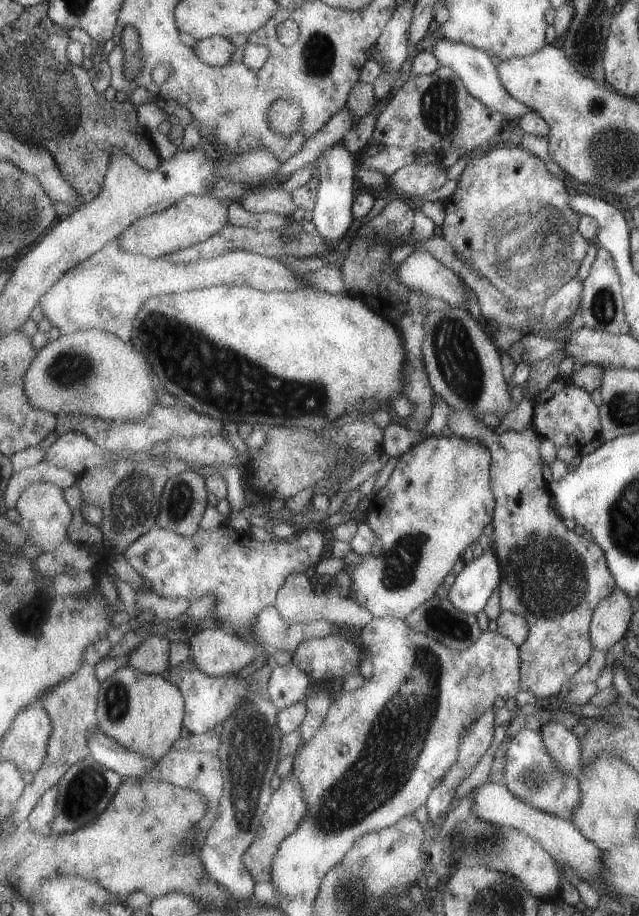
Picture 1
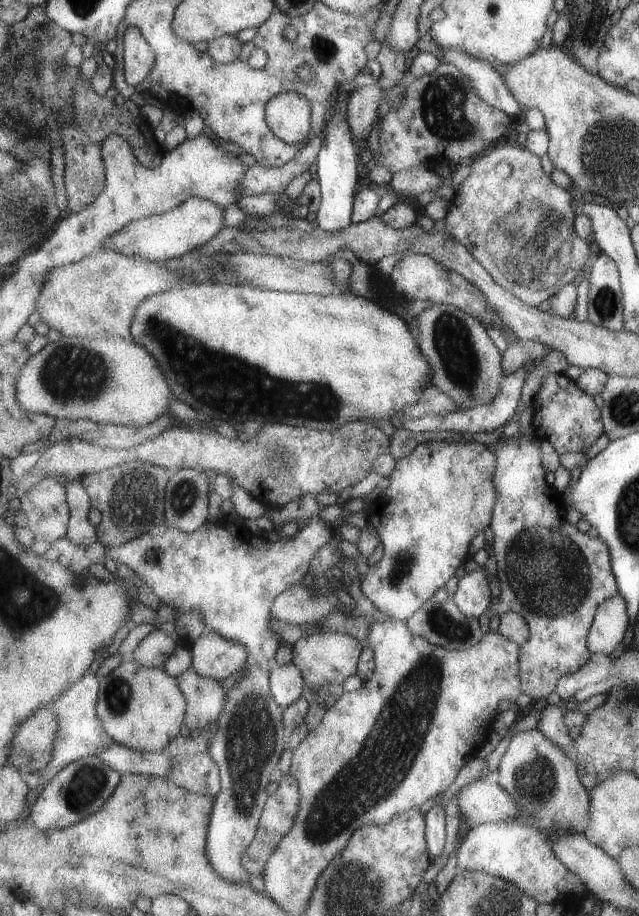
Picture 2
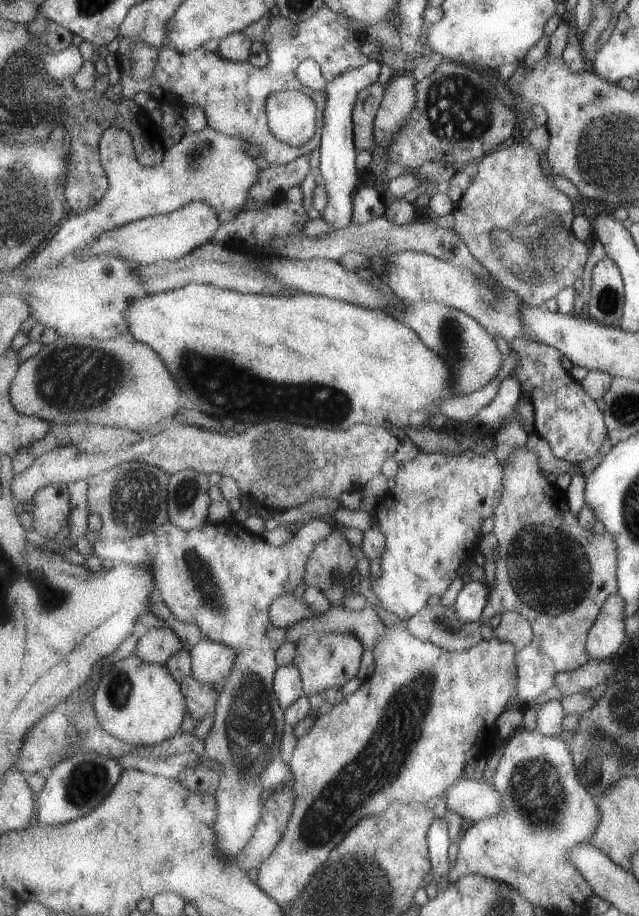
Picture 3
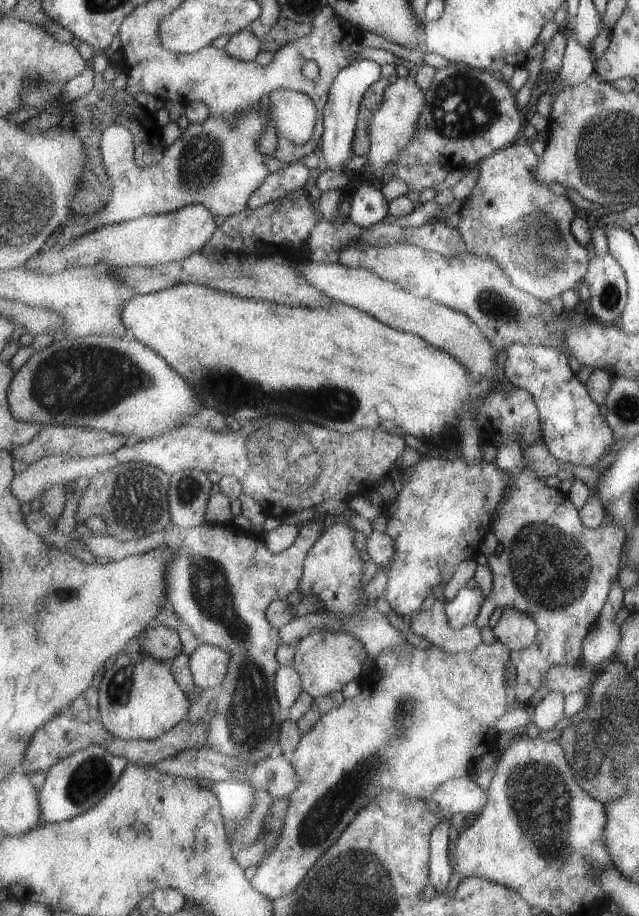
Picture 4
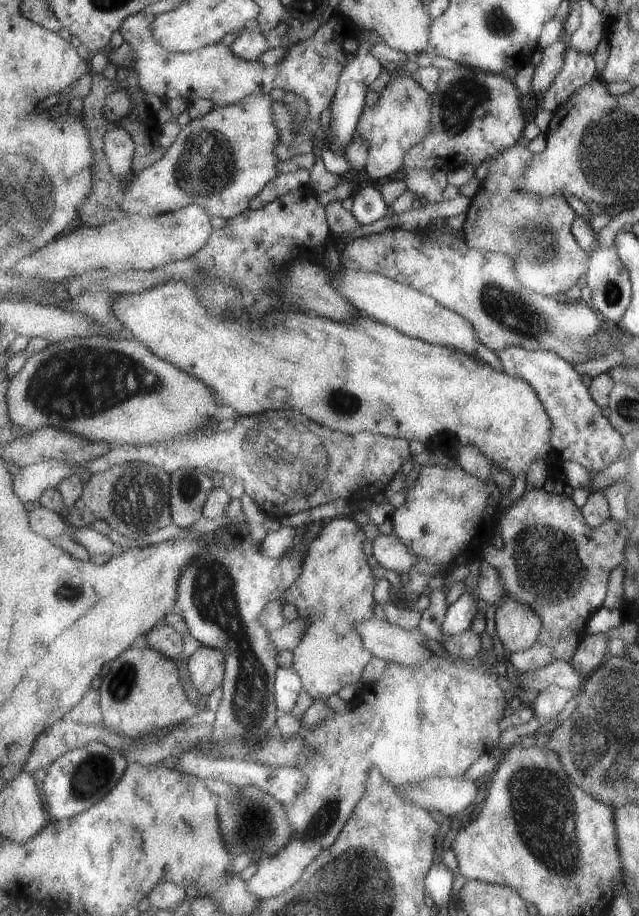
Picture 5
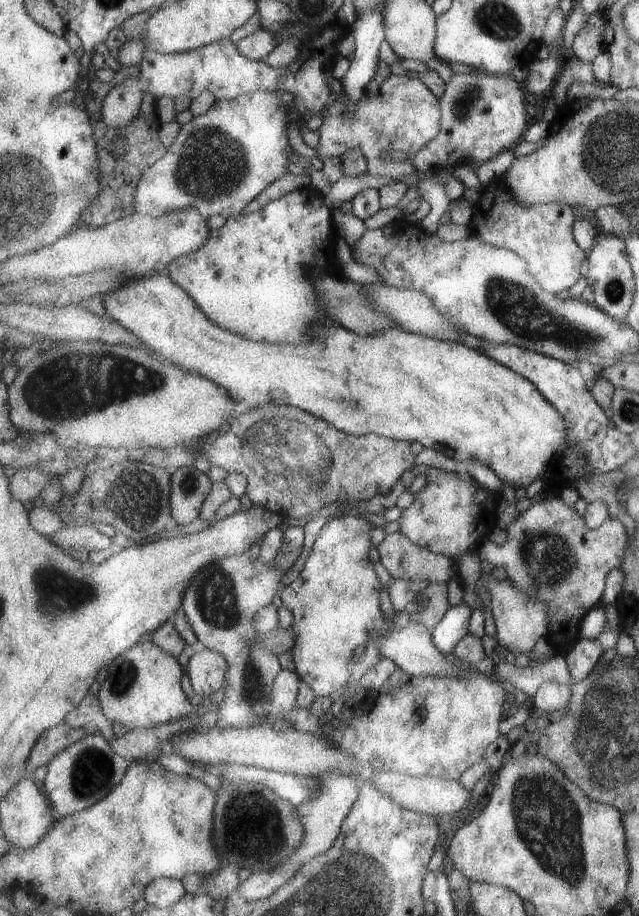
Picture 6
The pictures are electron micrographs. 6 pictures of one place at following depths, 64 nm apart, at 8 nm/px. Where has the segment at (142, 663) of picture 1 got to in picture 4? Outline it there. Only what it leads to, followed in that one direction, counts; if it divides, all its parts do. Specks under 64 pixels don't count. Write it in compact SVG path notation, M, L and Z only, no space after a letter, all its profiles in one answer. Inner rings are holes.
M149 626L149 630L145 630L141 634L141 652L161 660L161 662L173 662L173 658L177 658L183 652L183 644L181 638L177 634L177 630L171 630L167 626Z

